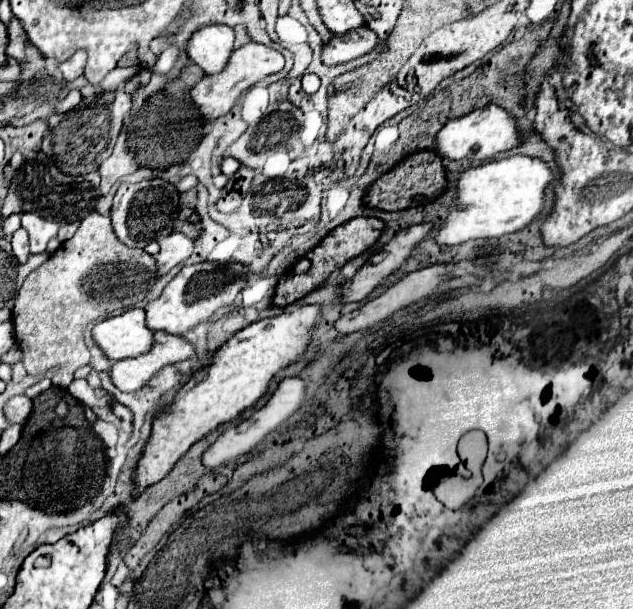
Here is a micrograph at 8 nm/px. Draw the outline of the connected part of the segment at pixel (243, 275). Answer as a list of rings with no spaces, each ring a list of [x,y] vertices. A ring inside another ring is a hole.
[[[199,262],[183,266],[181,272],[165,286],[163,294],[145,306],[147,326],[151,330],[165,330],[169,334],[185,334],[197,324],[211,320],[219,308],[233,304],[245,286],[243,280],[247,280],[247,268],[243,268],[243,264]]]

